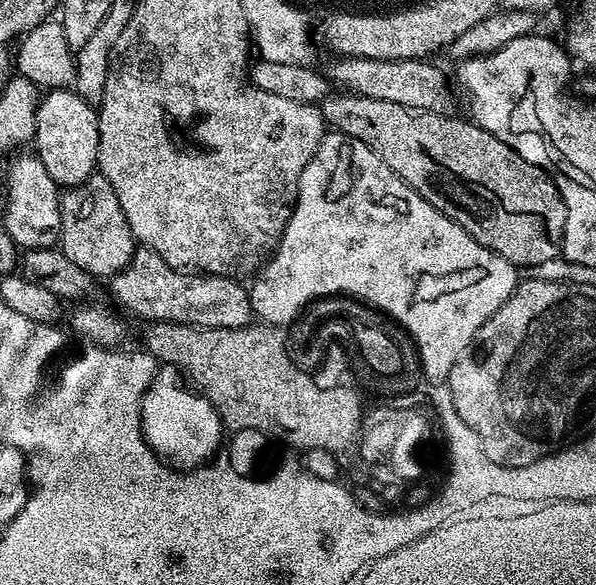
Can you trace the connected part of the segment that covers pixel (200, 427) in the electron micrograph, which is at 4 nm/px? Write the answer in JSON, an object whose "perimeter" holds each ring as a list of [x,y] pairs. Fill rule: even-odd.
{"perimeter":[[[166,365],[155,372],[139,407],[141,429],[146,443],[159,458],[182,469],[193,469],[205,464],[209,460],[207,458],[217,451],[224,426],[206,397],[183,384],[183,376],[177,368]]]}

